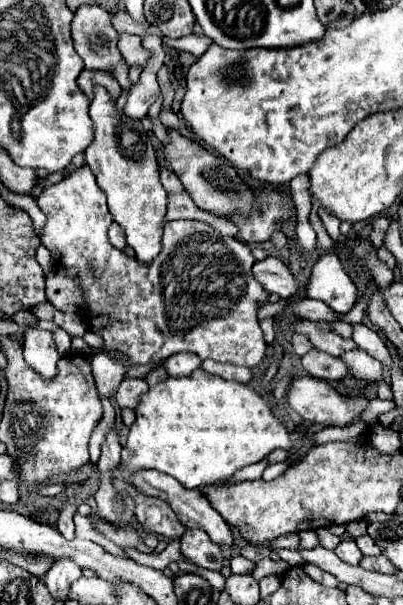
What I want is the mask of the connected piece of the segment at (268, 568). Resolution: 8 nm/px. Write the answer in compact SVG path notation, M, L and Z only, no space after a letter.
M264 558L262 562L258 562L256 564L256 570L252 572L252 578L256 580L256 582L260 582L264 576L268 576L268 574L282 574L282 572L286 572L290 566L284 562L284 560L278 560L278 562L274 562L274 560L270 560L270 558Z

